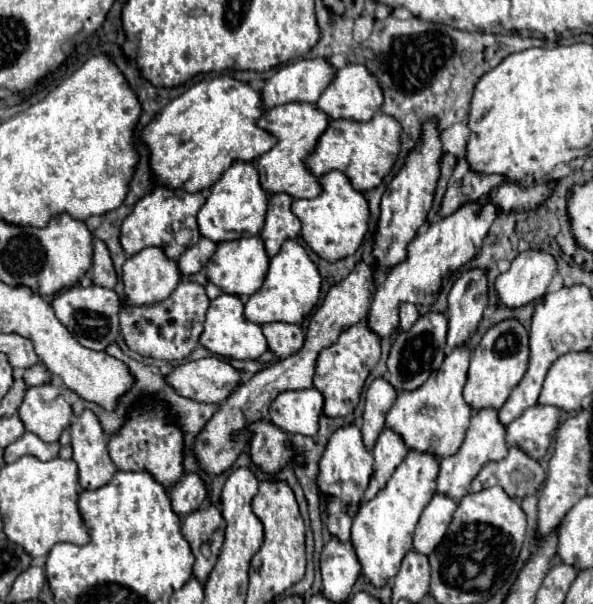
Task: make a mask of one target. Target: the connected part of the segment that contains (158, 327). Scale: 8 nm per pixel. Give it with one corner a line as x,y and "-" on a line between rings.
182,281
176,291
164,299
164,303
154,303
148,307
132,307
122,303
120,307
120,333
128,349
164,361
182,361
198,345
198,337
204,331
204,319
210,299
202,285
194,281

